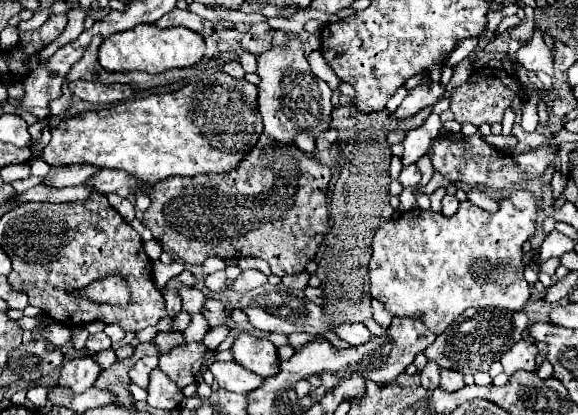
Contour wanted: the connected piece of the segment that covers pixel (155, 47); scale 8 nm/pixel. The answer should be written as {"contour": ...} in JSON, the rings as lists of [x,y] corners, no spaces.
{"contour":[[[155,24],[135,26],[125,32],[117,32],[111,38],[105,38],[99,48],[99,64],[107,72],[147,72],[159,74],[171,68],[187,68],[197,64],[205,56],[205,40],[201,34],[189,28],[157,28]]]}

